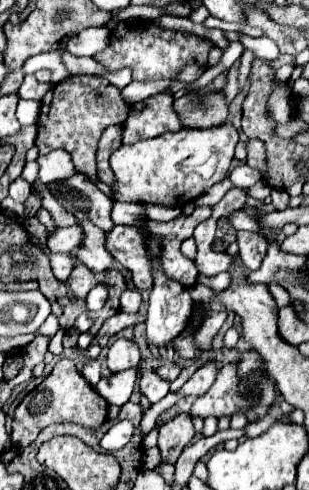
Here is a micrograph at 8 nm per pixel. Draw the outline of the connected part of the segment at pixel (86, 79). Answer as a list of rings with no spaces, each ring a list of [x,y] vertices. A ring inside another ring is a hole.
[[[73,75],[53,85],[41,99],[41,113],[37,119],[35,139],[39,155],[47,155],[51,149],[65,149],[71,155],[75,169],[95,181],[97,141],[109,125],[119,125],[127,117],[127,103],[119,93],[119,89],[109,85],[103,77],[95,75]]]

